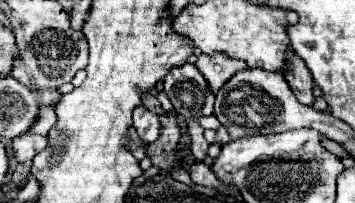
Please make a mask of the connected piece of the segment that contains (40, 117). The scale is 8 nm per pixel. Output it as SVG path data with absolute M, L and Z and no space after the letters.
M41 106L41 112L37 114L37 120L33 122L33 128L29 130L29 134L41 134L41 136L45 136L53 128L55 122L57 122L55 112L51 108Z

